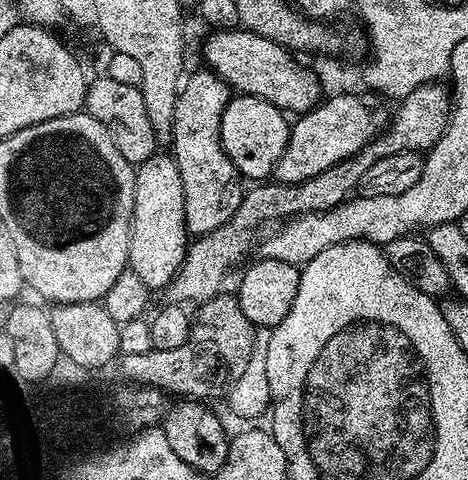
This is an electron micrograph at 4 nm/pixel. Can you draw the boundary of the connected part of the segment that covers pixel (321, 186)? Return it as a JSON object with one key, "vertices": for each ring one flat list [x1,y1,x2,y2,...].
{"vertices":[[438,81,426,83,424,86,414,88,413,92,409,92,407,96,401,99,399,106,395,110,395,115,390,115,389,128,384,129,374,138,365,148,361,148,356,152,354,158,346,158,341,164,333,164,333,168,325,168,325,172,317,172,317,176,313,176,304,182,276,182,274,180,264,181,262,184,255,184,252,190,248,189,244,193,241,204,237,208,237,212,233,212,233,216,229,216,229,220,225,224,221,224,221,228,217,228,208,234,198,235,188,245,187,255,181,264,181,268,173,276,173,280,165,291,166,301,171,304,202,304,208,302,213,295,220,293,224,289,223,273,230,266,241,261,244,254,251,248,251,237,262,228,266,222,275,222,271,224,279,224,289,218,297,218,300,214,312,214,318,210,328,210,337,204,341,204,347,197,358,187,360,180,365,176,365,172,369,172,369,168,373,168,373,164,377,160,381,160,385,156,393,156,399,154,403,150,414,150,416,152,426,152,437,144,437,140,441,140,441,136,447,127,447,121,451,118,452,95,449,93,448,87,441,86]]}

